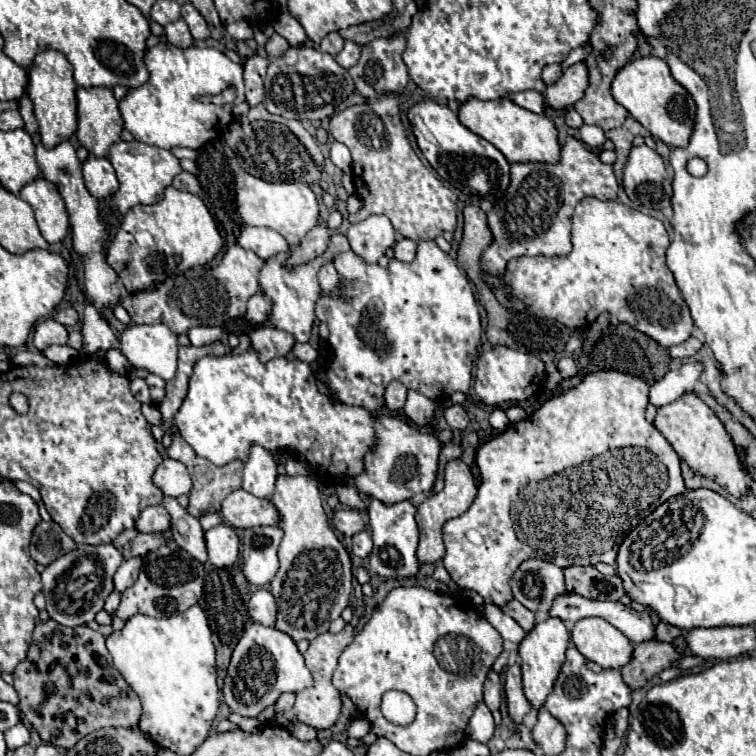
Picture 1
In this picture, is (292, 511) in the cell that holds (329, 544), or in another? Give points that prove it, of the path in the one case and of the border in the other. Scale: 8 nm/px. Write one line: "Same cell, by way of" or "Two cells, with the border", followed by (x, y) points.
Same cell, by way of (295, 529)

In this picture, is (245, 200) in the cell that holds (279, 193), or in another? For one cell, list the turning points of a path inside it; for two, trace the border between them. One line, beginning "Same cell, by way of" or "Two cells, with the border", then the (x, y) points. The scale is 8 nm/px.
Same cell, by way of (262, 193)

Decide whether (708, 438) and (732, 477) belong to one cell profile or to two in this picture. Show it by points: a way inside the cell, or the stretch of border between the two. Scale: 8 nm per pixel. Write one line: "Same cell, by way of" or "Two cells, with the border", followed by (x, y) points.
Same cell, by way of (714, 458)

